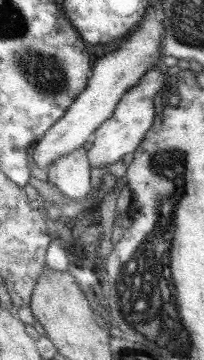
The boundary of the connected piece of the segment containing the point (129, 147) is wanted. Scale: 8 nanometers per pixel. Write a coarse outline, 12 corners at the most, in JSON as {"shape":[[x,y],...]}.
{"shape":[[158,68],[129,90],[92,136],[91,168],[133,154],[155,119]]}

